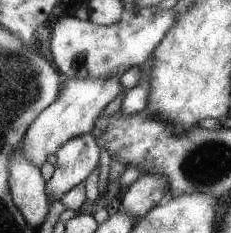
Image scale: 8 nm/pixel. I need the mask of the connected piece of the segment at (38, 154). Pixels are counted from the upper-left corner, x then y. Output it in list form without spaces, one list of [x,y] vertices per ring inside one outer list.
[[[121,74],[115,76],[97,76],[97,78],[68,78],[64,77],[63,86],[57,94],[57,98],[41,110],[40,114],[26,129],[25,138],[22,138],[21,150],[25,160],[29,160],[33,166],[39,169],[47,160],[49,154],[55,155],[55,152],[65,143],[65,140],[86,134],[91,131],[95,124],[95,118],[103,113],[106,105],[112,101],[123,87],[119,82]]]

